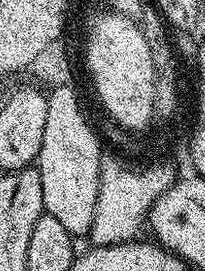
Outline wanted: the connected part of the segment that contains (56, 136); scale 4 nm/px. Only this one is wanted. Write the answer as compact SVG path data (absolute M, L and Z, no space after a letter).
M68 83L50 90L47 99L49 116L45 119L45 139L41 139L37 168L45 212L59 220L61 227L65 227L72 238L80 239L90 234L93 215L97 211L101 137L88 114L83 114L83 105L73 86Z

